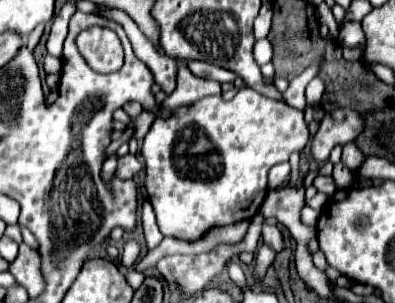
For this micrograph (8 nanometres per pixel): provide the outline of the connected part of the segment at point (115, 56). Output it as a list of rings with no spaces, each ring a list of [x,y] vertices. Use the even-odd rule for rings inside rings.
[[[108,30],[108,46],[102,44],[80,44],[80,36],[76,38],[76,46],[80,48],[80,54],[86,58],[86,62],[94,70],[118,70],[122,66],[122,50],[120,50],[120,40],[114,32]],[[90,54],[90,58],[88,58]]]

